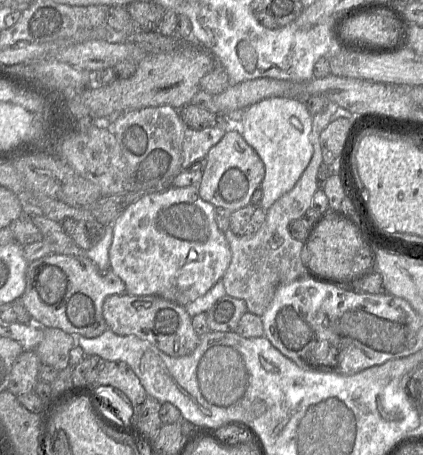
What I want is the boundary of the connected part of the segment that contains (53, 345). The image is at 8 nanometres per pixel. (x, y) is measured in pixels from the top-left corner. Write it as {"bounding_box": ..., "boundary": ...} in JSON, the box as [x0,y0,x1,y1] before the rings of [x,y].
{"bounding_box":[35,328,75,372],"boundary":[[[45,328],[43,339],[36,346],[35,352],[41,364],[47,364],[58,372],[68,366],[70,350],[75,346],[75,337],[58,328]]]}

